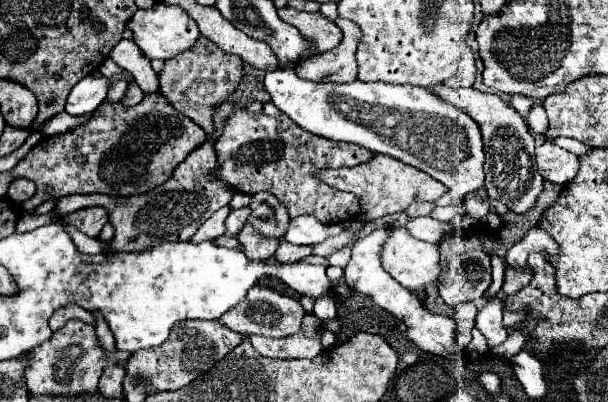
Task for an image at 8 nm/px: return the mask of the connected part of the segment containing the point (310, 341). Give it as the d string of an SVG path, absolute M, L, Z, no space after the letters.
M306 314L302 322L302 332L290 338L264 338L264 336L250 336L252 346L268 358L276 360L296 360L296 358L306 358L314 360L322 350L320 342L322 334L322 324L314 314Z

